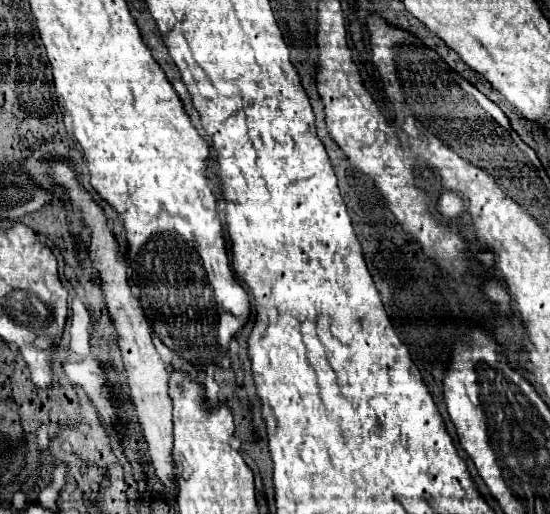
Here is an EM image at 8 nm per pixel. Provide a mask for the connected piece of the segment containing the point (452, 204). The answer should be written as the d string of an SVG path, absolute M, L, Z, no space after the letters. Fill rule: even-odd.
M444 192L438 200L438 208L442 214L446 214L448 218L454 218L462 212L462 198L456 192Z

